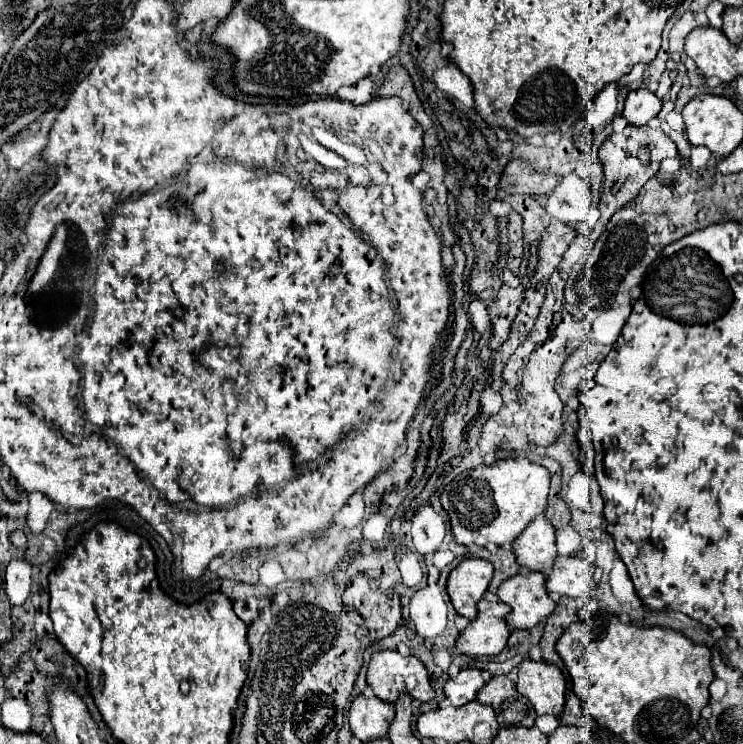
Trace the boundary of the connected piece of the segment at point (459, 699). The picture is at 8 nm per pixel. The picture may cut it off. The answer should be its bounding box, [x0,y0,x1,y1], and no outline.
[445,668,485,708]

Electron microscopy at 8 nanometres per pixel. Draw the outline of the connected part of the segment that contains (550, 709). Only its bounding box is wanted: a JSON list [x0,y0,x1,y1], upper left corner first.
[517,658,565,716]

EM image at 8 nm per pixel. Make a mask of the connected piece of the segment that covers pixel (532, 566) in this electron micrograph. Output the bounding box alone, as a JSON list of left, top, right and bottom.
[513,516,557,574]

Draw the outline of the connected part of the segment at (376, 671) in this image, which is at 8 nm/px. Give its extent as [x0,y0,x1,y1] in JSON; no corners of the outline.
[367,650,435,702]

